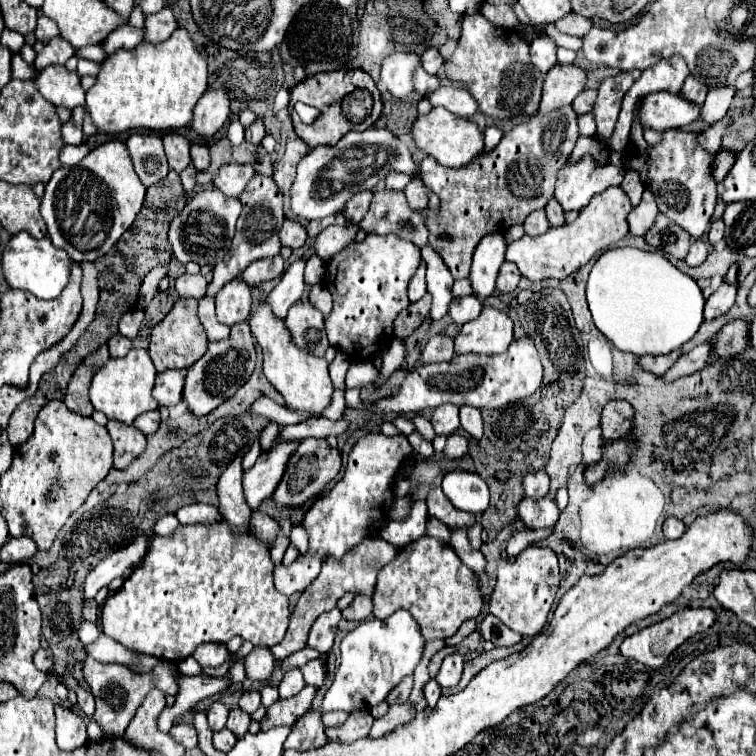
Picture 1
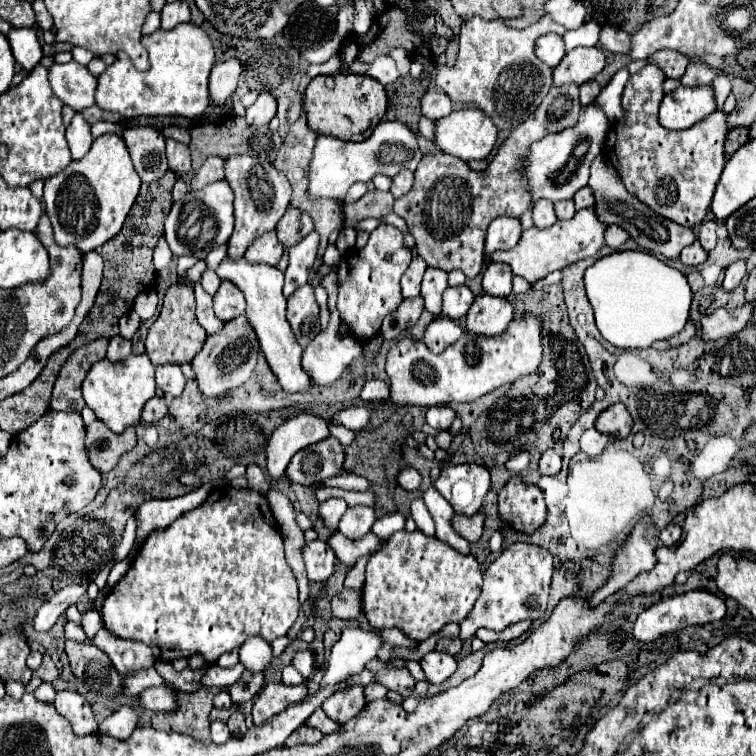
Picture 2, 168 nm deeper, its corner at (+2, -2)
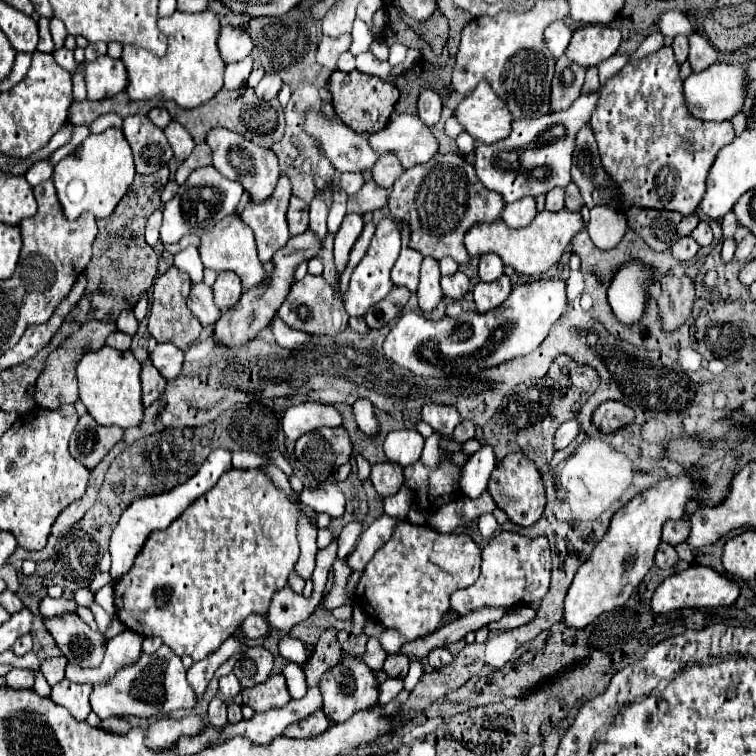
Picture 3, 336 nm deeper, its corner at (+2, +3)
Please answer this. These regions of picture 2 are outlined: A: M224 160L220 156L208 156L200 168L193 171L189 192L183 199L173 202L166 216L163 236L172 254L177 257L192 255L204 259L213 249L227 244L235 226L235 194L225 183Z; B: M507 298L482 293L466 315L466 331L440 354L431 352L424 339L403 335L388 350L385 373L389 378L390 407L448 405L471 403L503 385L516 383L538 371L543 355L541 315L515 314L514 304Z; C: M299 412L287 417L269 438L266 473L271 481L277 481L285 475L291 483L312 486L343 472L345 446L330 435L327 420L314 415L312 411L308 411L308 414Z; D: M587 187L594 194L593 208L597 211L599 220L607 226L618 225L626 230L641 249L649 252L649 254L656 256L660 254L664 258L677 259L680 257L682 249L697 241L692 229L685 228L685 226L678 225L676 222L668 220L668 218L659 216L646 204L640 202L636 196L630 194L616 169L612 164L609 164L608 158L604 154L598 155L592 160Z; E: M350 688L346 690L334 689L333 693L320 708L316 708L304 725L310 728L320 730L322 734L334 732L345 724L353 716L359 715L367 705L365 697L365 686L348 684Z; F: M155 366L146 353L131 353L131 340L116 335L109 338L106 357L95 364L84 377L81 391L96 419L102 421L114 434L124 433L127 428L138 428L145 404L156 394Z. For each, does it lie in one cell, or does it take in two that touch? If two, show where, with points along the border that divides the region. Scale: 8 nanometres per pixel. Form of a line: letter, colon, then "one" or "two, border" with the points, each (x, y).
A: two, border (223, 182), (210, 182), (198, 189), (189, 189)
B: two, border (515, 314), (505, 328), (496, 335), (473, 334), (466, 331)
C: two, border (330, 436), (300, 449), (285, 467), (285, 474)
D: one
E: two, border (321, 706), (321, 709), (340, 725)
F: two, border (131, 353), (115, 362), (105, 358)

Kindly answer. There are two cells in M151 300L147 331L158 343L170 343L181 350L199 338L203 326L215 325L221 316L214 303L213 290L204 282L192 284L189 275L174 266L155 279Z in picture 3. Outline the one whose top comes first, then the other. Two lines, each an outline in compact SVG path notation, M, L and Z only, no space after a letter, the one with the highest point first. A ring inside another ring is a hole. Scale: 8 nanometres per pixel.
M174 266L155 279L152 288L152 304L149 306L147 317L147 331L158 343L170 343L184 350L199 338L203 325L187 306L191 287L189 275Z
M204 282L192 284L187 306L203 326L215 325L221 316L214 303L213 290Z

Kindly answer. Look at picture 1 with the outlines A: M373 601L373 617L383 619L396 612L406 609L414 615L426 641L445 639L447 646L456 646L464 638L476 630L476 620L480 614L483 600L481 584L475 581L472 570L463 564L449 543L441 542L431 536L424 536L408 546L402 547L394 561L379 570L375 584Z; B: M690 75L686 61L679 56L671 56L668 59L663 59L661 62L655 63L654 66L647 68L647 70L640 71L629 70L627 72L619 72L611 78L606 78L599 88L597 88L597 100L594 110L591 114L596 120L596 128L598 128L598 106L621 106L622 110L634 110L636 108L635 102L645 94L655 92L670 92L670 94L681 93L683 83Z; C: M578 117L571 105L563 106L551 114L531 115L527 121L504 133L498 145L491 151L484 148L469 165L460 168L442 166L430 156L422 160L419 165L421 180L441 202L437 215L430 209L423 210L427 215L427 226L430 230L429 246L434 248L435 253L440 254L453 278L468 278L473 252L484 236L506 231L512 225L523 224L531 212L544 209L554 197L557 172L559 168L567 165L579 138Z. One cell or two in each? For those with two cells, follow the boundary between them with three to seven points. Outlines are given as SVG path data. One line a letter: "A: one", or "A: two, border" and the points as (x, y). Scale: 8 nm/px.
A: two, border (474, 618), (466, 619), (452, 635), (445, 639)
B: two, border (642, 71), (625, 92), (621, 106)
C: one

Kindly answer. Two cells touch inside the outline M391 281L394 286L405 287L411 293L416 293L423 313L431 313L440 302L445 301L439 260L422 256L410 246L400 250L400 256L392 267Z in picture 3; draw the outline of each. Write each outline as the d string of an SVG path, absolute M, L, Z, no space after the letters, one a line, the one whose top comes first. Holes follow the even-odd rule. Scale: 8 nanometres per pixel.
M410 246L400 250L400 256L392 267L391 281L394 286L408 288L411 293L416 293L420 280L420 271L423 256L419 251Z
M423 256L420 280L416 295L419 308L423 313L431 313L440 302L445 301L441 289L441 271L439 260Z

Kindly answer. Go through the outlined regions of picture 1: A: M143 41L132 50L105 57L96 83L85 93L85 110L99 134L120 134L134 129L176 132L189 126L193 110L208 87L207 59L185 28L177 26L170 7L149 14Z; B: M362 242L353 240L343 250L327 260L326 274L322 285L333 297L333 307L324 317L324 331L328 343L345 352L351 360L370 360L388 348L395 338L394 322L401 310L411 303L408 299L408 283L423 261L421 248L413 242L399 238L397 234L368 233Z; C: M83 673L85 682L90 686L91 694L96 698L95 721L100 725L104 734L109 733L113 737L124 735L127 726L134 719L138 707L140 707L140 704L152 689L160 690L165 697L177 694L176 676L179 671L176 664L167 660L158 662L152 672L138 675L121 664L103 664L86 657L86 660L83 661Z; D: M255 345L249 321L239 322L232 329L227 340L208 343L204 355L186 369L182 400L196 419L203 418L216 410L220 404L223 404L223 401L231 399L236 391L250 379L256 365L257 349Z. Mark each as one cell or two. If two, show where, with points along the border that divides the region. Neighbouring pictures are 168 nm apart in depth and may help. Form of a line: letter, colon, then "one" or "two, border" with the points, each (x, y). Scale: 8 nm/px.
A: two, border (179, 27), (163, 41), (142, 41)
B: one
C: one
D: one

